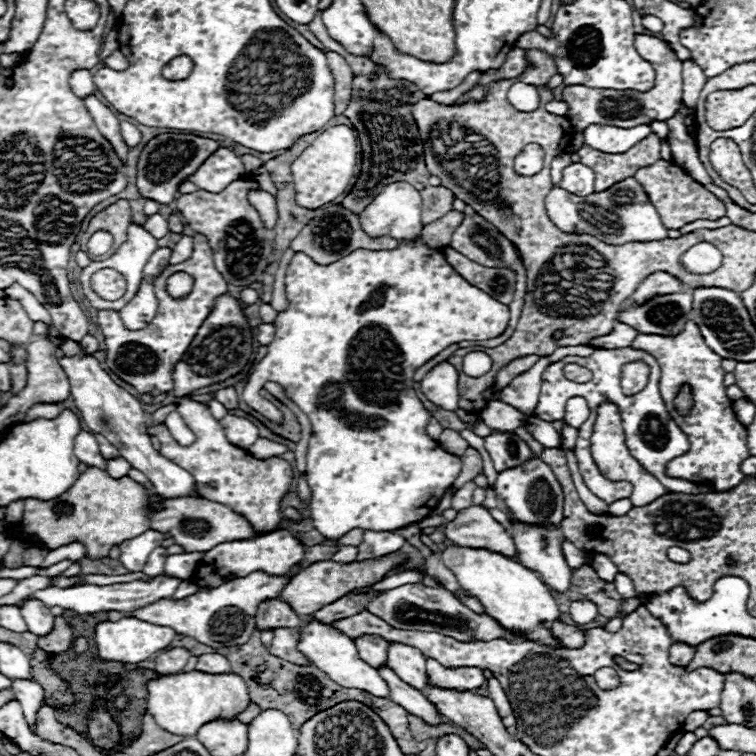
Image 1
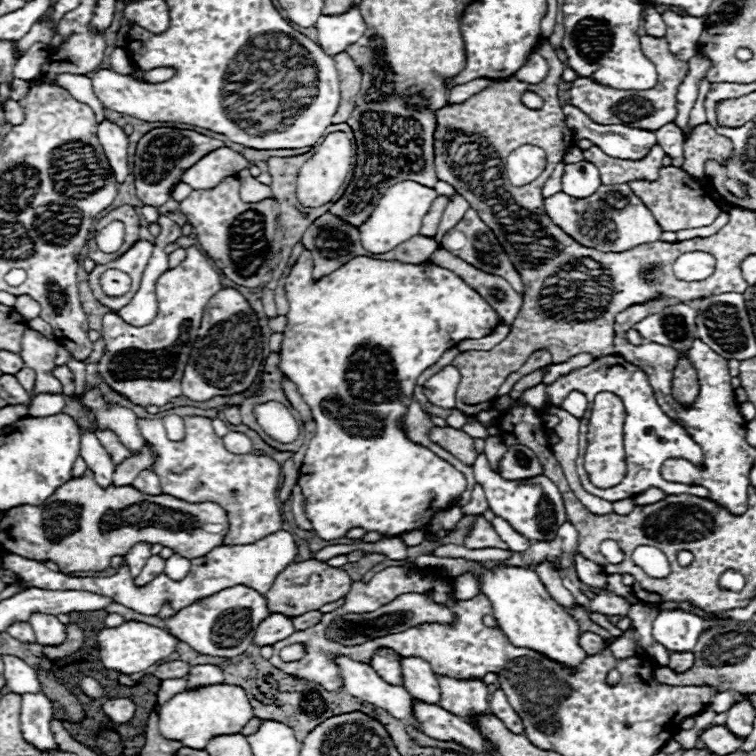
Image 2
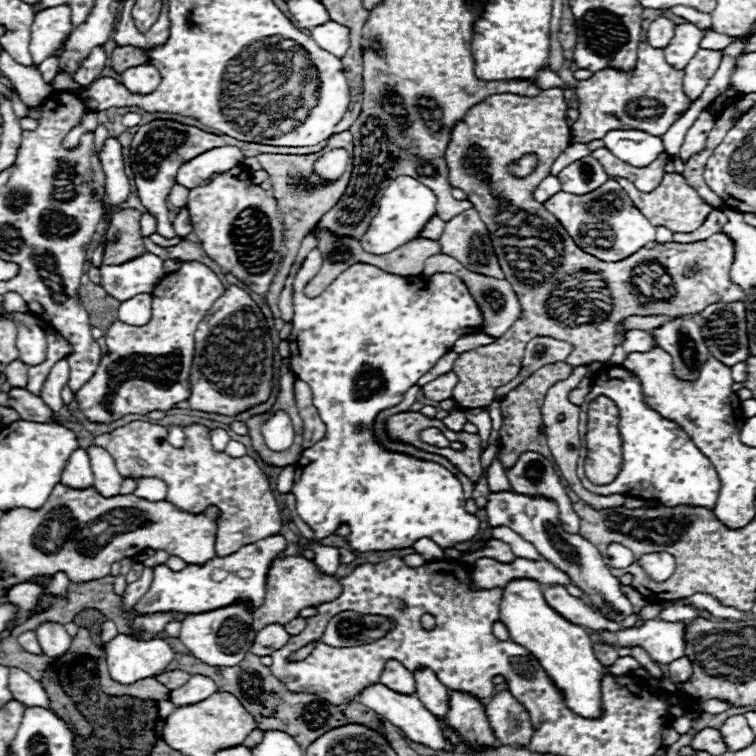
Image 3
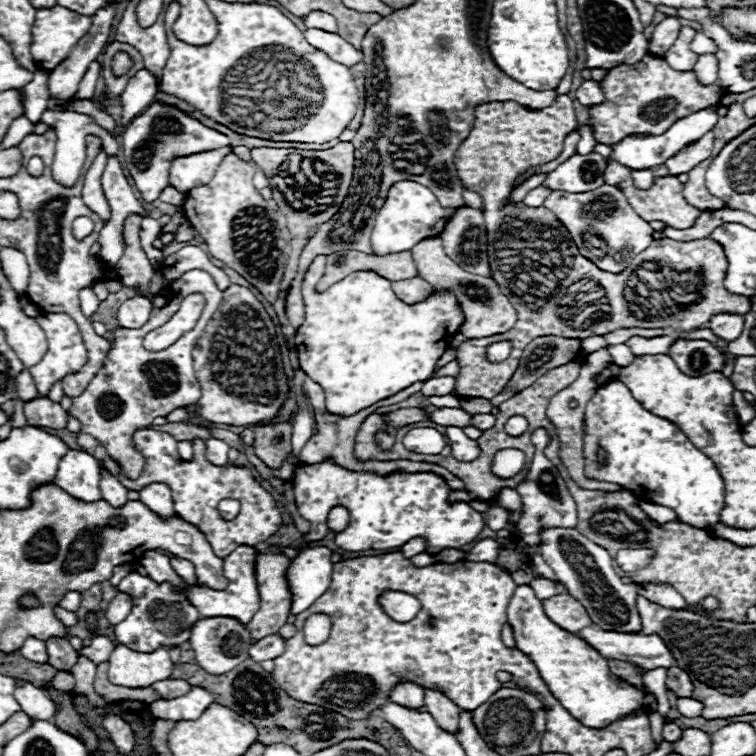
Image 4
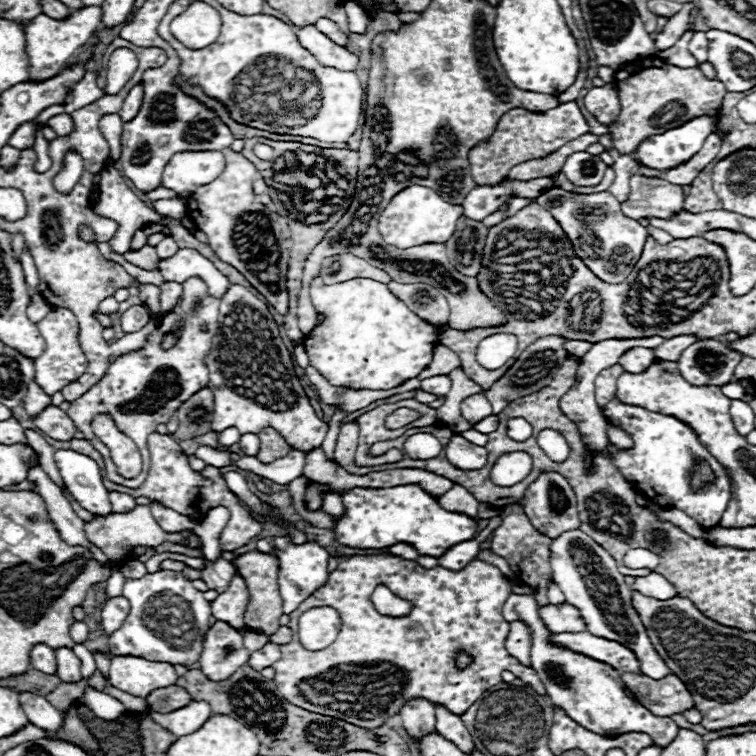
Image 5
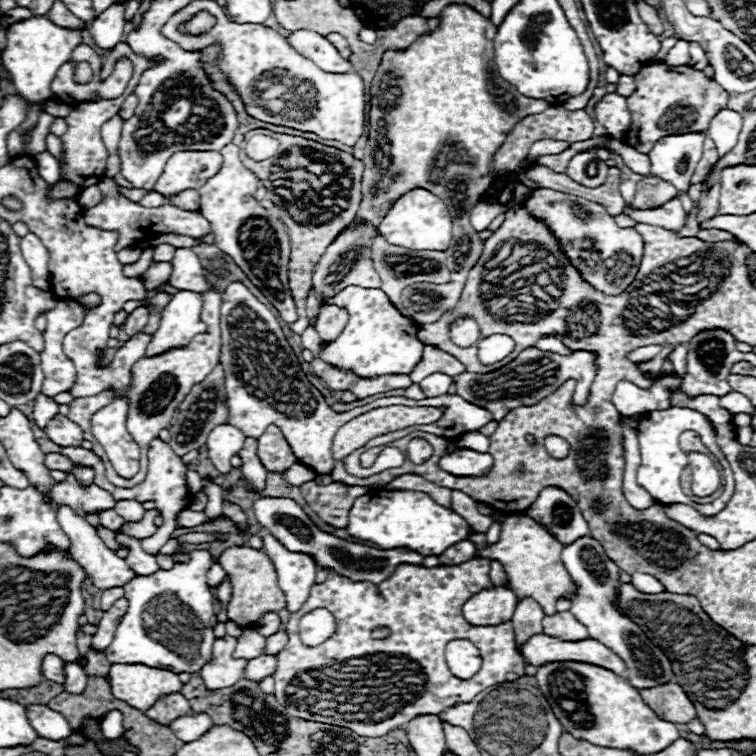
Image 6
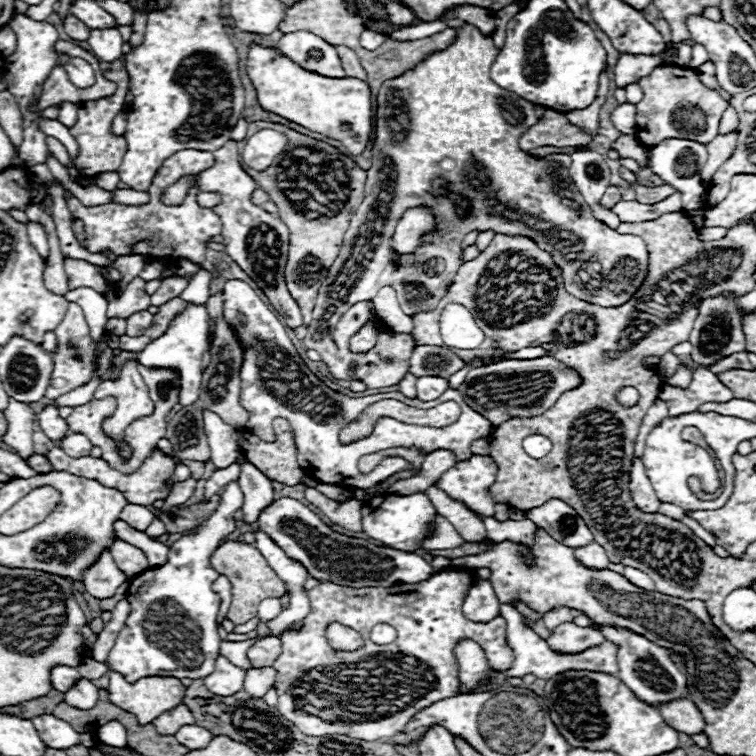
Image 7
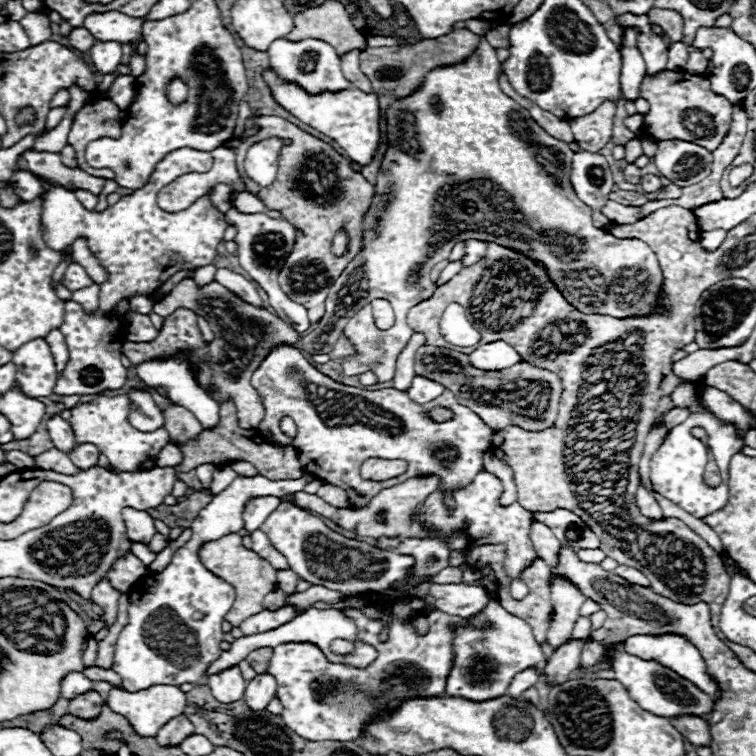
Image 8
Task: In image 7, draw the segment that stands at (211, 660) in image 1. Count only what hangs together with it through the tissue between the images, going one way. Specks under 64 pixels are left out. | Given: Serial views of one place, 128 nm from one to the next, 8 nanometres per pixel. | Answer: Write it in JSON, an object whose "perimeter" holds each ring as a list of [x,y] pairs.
{"perimeter":[[[186,724],[176,732],[176,740],[190,750],[192,748],[204,748],[210,742],[210,738],[212,738],[210,730],[196,726],[196,724]]]}

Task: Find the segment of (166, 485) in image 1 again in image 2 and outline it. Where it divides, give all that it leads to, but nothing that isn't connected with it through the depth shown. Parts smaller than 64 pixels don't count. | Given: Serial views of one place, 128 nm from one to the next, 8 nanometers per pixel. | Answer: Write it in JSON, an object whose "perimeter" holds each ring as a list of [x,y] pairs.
{"perimeter":[[[88,388],[84,396],[78,398],[78,402],[94,412],[96,430],[112,430],[130,452],[134,454],[142,452],[146,440],[142,440],[138,428],[138,416],[130,408],[106,402],[104,394],[98,388]]]}

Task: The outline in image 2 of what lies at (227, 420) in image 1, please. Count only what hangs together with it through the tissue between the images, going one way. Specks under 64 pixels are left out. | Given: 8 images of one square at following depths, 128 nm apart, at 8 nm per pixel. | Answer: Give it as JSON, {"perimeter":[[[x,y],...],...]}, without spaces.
{"perimeter":[[[232,430],[232,432],[228,432],[224,436],[224,444],[234,454],[248,454],[248,452],[252,452],[252,440],[246,434],[236,432],[236,430]]]}

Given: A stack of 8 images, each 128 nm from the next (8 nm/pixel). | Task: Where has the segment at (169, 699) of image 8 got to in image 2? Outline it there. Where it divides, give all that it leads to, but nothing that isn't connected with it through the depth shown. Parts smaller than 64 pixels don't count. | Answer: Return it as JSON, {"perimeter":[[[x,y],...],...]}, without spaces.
{"perimeter":[[[126,620],[116,628],[102,628],[98,634],[100,662],[104,664],[104,668],[118,670],[122,674],[142,672],[148,666],[156,664],[158,660],[166,660],[174,652],[176,644],[178,644],[178,640],[172,634],[168,634],[166,630],[144,624],[144,622],[136,622],[136,620]]]}

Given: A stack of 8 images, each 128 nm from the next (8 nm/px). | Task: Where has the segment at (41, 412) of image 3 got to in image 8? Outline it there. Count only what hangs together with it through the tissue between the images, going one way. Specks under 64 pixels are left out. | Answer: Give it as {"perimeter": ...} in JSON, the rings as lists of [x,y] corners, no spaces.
{"perimeter":[[[76,444],[72,452],[68,452],[70,460],[74,460],[74,464],[82,470],[86,468],[92,468],[98,464],[98,450],[94,444]]]}

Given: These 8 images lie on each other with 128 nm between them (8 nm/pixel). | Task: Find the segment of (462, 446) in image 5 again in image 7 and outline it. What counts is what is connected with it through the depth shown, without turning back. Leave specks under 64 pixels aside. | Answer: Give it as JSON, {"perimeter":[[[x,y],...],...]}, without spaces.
{"perimeter":[[[474,454],[470,460],[456,462],[448,468],[438,488],[446,490],[454,500],[466,504],[480,516],[494,516],[494,500],[488,496],[490,484],[496,480],[496,464],[490,456]]]}

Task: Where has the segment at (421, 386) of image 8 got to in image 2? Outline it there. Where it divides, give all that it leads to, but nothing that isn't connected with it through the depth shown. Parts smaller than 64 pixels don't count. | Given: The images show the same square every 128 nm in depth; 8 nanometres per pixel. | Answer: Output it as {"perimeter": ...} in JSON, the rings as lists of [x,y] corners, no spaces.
{"perimeter":[[[454,366],[442,368],[424,384],[424,394],[428,402],[440,408],[456,408],[456,388],[460,384],[460,372]]]}

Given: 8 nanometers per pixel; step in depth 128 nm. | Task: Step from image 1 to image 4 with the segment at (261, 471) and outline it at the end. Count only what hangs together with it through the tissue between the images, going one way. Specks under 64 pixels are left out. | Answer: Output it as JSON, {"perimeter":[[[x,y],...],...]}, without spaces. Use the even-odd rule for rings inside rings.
{"perimeter":[[[144,428],[144,430],[136,430],[132,436],[132,442],[136,442],[136,450],[146,458],[144,470],[136,480],[130,480],[128,476],[124,476],[118,470],[118,462],[112,460],[112,456],[106,452],[106,448],[90,434],[80,434],[78,436],[78,444],[82,448],[86,448],[86,452],[90,452],[96,460],[106,464],[106,470],[114,476],[118,476],[118,480],[122,480],[122,484],[126,484],[128,490],[142,490],[144,486],[152,484],[152,482],[162,482],[172,490],[172,500],[174,500],[174,512],[194,524],[196,528],[200,528],[206,538],[210,540],[214,552],[224,558],[228,556],[232,550],[236,550],[238,546],[254,546],[258,542],[264,542],[266,538],[270,538],[272,534],[278,532],[278,528],[282,526],[282,518],[280,518],[280,510],[276,506],[276,500],[272,498],[272,494],[268,490],[264,490],[254,474],[250,472],[250,468],[246,466],[236,466],[236,464],[226,464],[226,466],[216,466],[212,462],[208,462],[206,458],[206,442],[202,438],[192,440],[192,460],[184,462],[178,458],[176,452],[176,442],[172,442],[172,436],[166,432],[158,432],[152,428]],[[226,498],[234,498],[242,504],[240,514],[234,520],[224,520],[218,512],[218,504],[220,500]]]}

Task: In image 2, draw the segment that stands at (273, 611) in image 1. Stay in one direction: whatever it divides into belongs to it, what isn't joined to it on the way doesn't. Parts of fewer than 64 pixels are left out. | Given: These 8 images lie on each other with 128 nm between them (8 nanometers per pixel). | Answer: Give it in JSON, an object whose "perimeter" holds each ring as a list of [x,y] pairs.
{"perimeter":[[[270,614],[268,618],[264,618],[258,624],[256,636],[254,636],[254,644],[268,646],[268,644],[274,644],[278,640],[284,640],[286,636],[290,636],[290,632],[294,632],[294,624],[292,624],[290,616]]]}

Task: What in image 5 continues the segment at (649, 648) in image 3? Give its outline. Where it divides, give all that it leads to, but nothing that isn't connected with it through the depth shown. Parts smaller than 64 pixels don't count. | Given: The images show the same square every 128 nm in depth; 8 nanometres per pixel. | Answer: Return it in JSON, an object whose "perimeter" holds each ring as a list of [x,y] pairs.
{"perimeter":[[[588,630],[584,632],[562,632],[554,634],[552,640],[556,644],[566,644],[566,648],[574,648],[574,652],[582,652],[592,656],[594,660],[602,660],[620,672],[638,672],[640,662],[636,654],[616,640],[608,640],[602,636],[594,636]]]}

